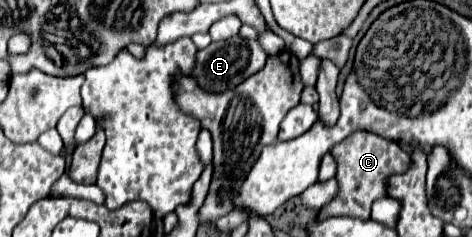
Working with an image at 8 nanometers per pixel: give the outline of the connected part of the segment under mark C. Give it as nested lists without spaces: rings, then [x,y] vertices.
[[[352,132],[348,138],[344,138],[340,144],[336,144],[332,148],[332,156],[336,158],[336,164],[338,164],[336,180],[340,184],[340,194],[336,200],[332,200],[328,206],[324,206],[324,210],[320,210],[318,214],[340,214],[340,216],[354,216],[354,218],[370,218],[372,202],[386,196],[386,178],[390,174],[402,172],[410,166],[410,156],[398,144],[384,140],[378,134],[370,136],[370,132]]]

